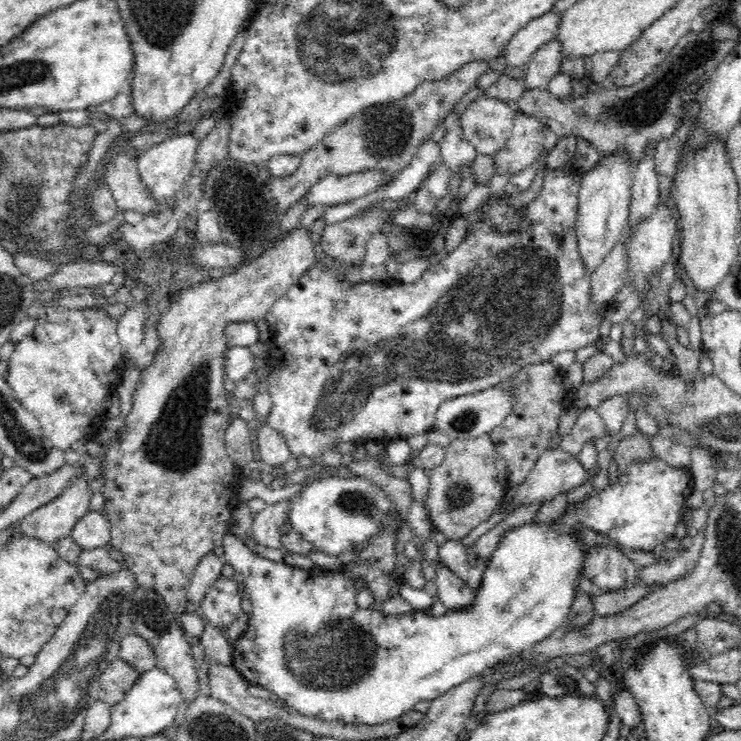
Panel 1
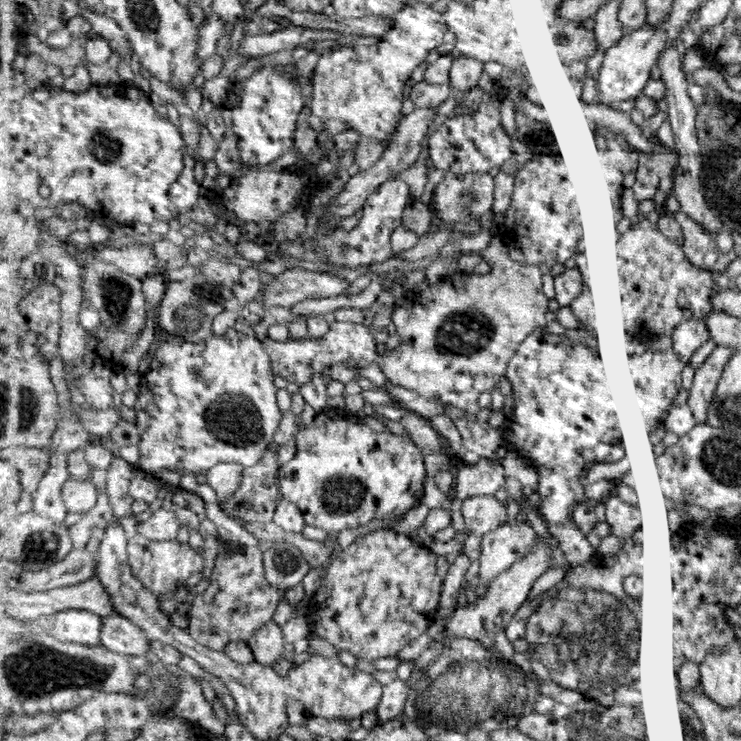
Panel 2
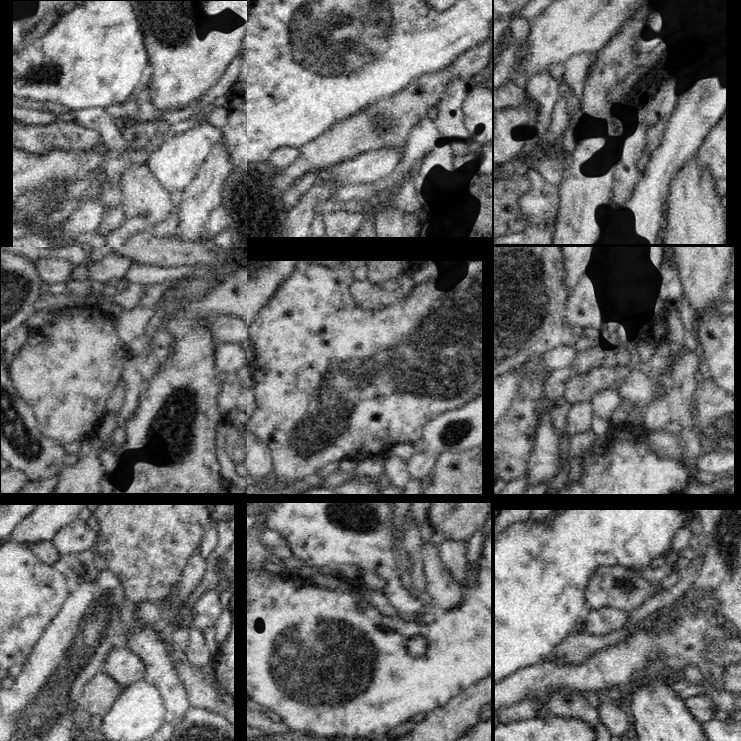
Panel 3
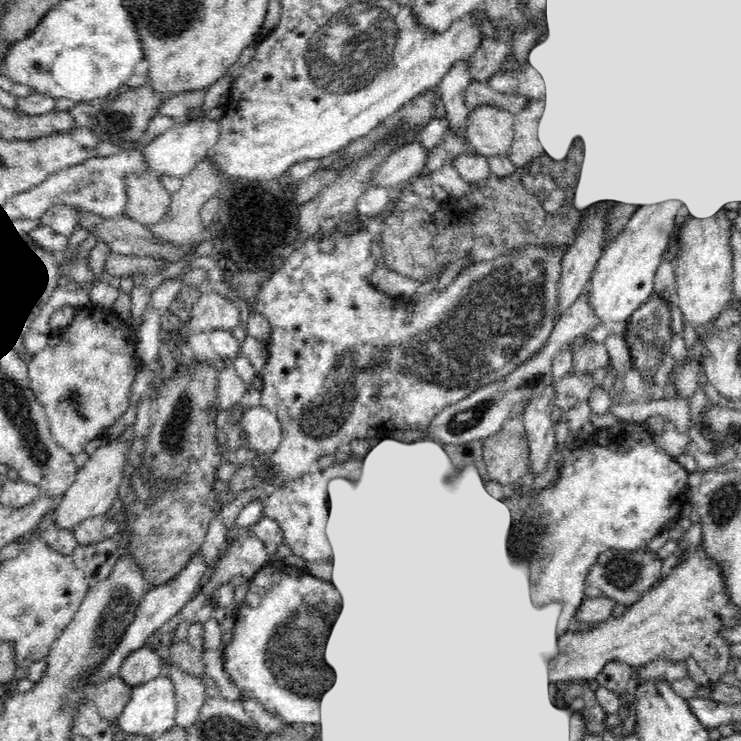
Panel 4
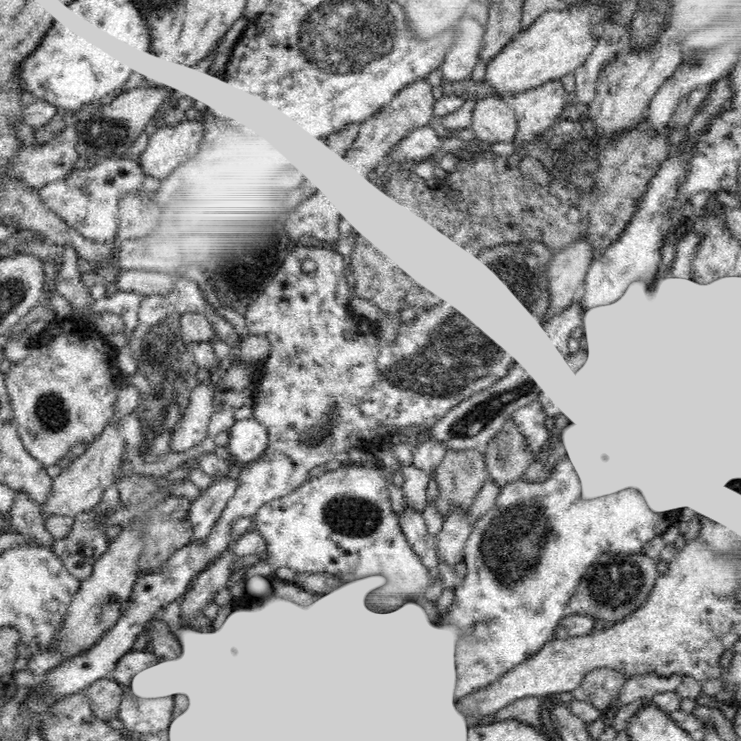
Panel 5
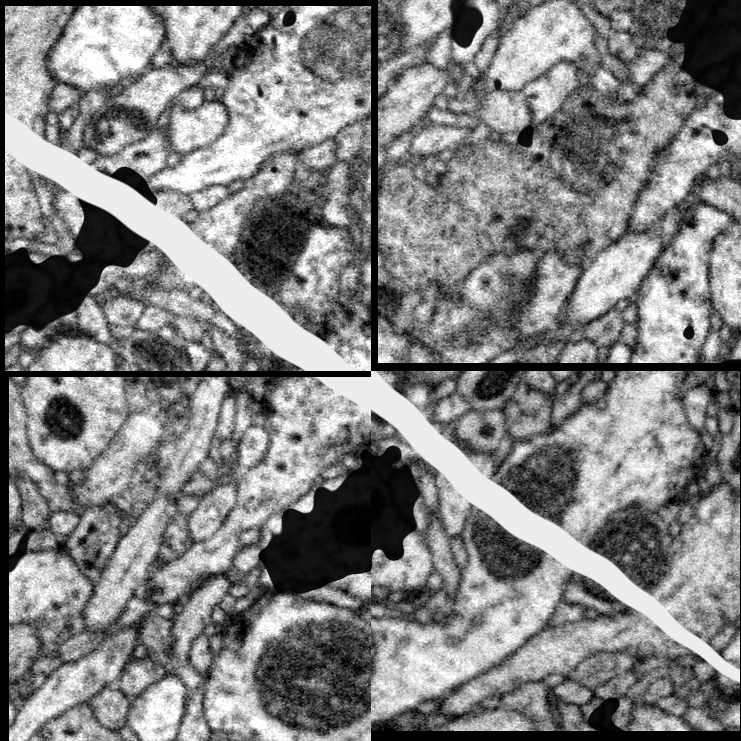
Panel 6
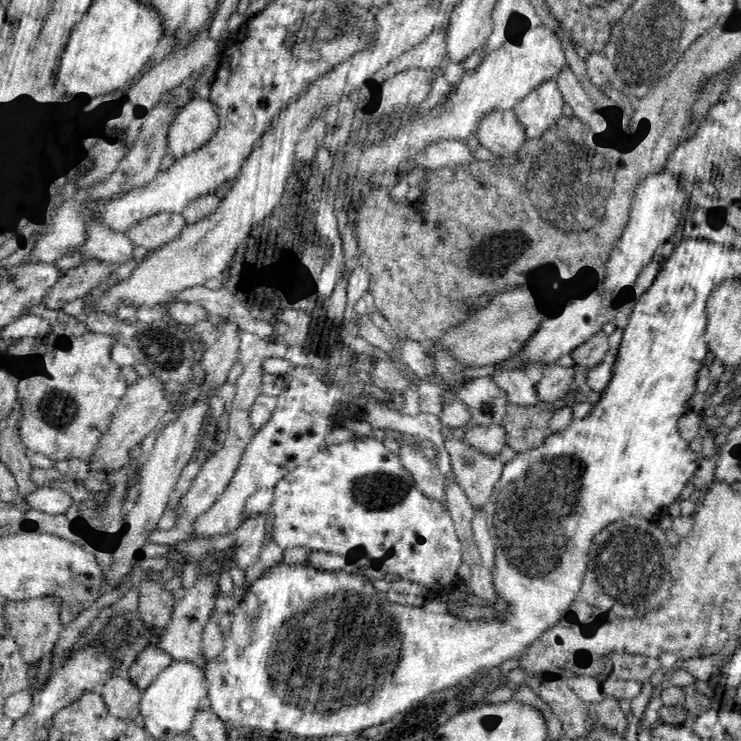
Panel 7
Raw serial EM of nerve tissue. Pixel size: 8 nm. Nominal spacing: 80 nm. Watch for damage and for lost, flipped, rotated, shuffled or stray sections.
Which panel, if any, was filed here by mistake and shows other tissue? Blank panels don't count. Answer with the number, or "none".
2

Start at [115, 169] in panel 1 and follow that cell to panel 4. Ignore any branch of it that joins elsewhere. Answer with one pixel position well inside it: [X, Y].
[148, 200]

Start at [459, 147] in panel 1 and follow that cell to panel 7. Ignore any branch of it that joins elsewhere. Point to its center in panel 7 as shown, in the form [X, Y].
[471, 24]

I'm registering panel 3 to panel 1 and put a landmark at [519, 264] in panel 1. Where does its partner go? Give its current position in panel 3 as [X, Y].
[511, 263]

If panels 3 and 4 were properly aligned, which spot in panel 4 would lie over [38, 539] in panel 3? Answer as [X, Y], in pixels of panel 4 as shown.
[63, 538]

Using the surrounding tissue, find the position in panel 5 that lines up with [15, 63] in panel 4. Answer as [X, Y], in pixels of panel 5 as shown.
[14, 76]

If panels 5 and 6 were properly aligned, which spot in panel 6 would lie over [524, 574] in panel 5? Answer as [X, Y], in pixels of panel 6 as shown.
[525, 560]

